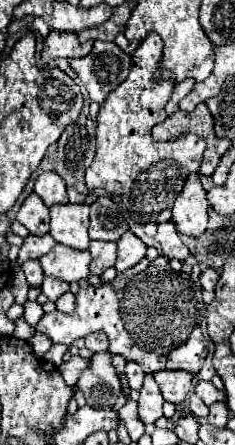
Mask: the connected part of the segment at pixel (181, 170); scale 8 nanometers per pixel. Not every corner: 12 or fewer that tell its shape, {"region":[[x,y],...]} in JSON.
{"region":[[149,34],[97,116],[89,190],[171,220],[205,140],[155,142],[173,80]]}

